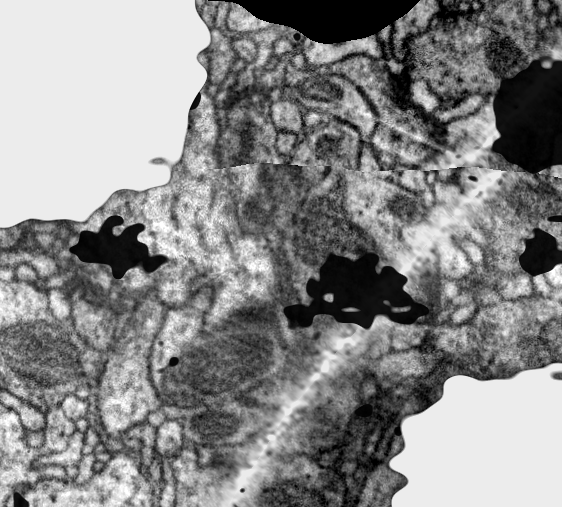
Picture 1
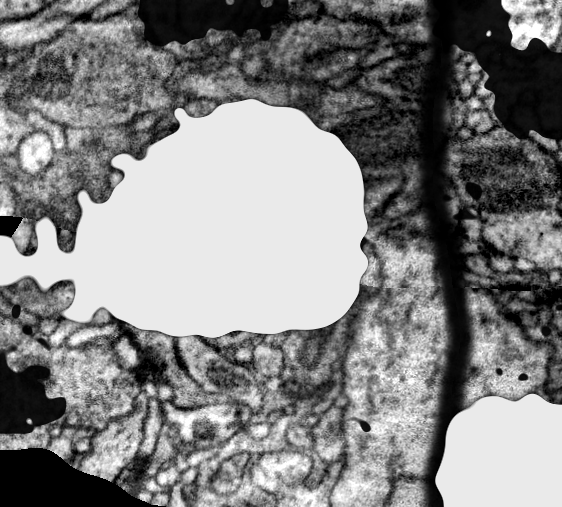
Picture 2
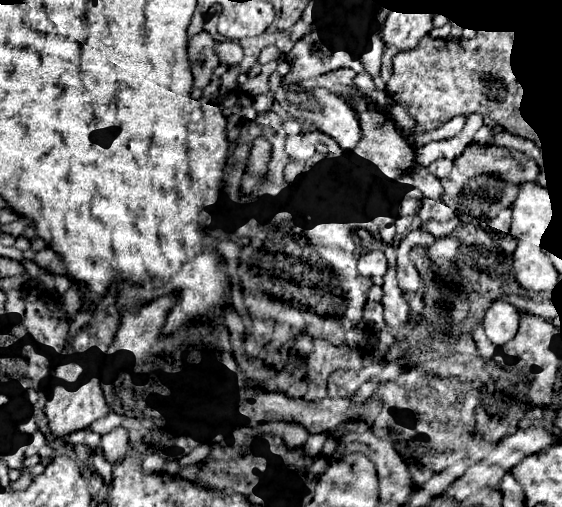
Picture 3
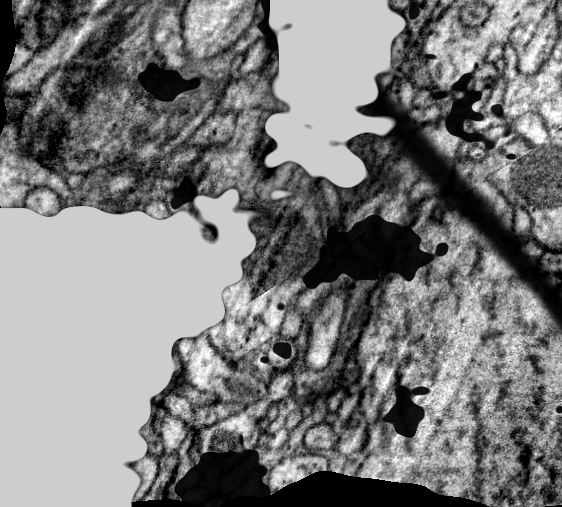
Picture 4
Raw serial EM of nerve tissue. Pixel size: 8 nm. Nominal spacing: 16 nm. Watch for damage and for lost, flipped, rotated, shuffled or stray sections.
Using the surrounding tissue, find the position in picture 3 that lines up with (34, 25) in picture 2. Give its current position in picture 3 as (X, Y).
(518, 450)

